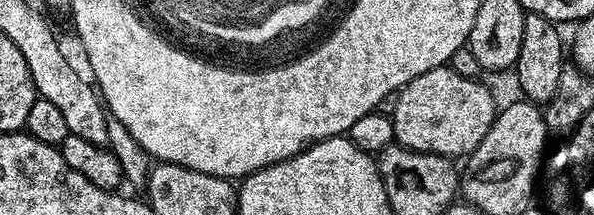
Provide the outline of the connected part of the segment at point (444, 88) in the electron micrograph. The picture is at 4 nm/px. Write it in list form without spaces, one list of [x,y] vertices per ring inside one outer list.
[[[440,67],[433,71],[425,71],[425,75],[417,75],[407,85],[404,85],[397,94],[397,107],[390,114],[391,122],[395,128],[395,141],[404,149],[410,149],[416,153],[435,153],[439,157],[448,159],[466,158],[485,139],[485,135],[495,122],[497,104],[495,97],[482,85],[482,80],[457,75],[449,67]]]

